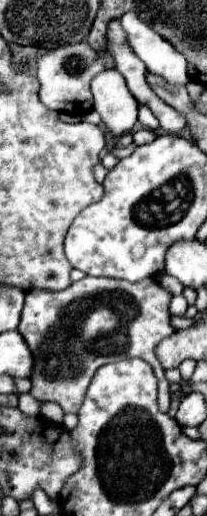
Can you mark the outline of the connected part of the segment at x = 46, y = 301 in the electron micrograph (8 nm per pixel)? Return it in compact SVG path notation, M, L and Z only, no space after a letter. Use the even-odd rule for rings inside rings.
M86 276L80 282L74 282L66 290L60 290L60 292L38 290L38 288L26 292L26 302L24 302L22 322L18 326L18 332L22 334L22 338L26 340L30 352L34 356L34 370L30 376L30 380L32 380L30 394L36 400L58 402L64 412L78 414L84 394L86 394L86 388L100 366L104 366L108 362L118 362L124 358L142 358L152 366L152 370L158 378L158 406L162 412L168 412L170 384L164 376L164 368L160 366L160 362L154 354L154 348L164 338L168 338L170 334L176 332L170 324L170 312L168 312L170 300L172 300L172 294L168 290L164 290L154 278L146 278L140 282L126 282L126 280ZM108 280L112 282L112 294L114 294L114 282L116 282L116 300L110 300L110 302L106 298ZM96 282L100 282L104 286L98 288Z

